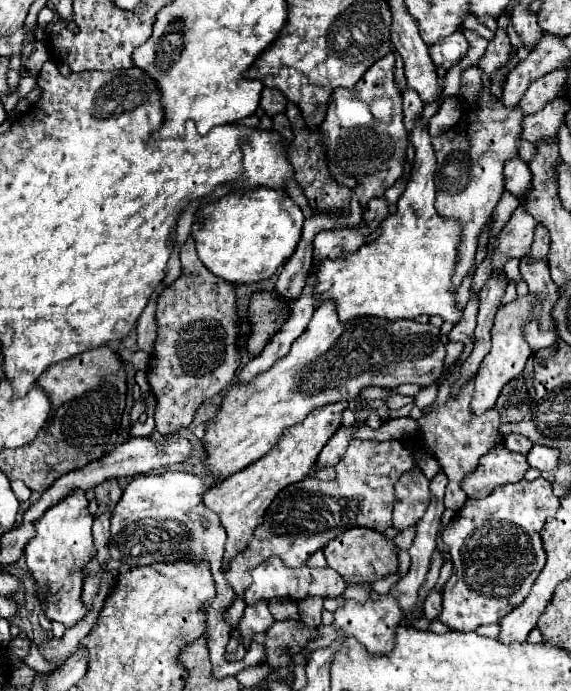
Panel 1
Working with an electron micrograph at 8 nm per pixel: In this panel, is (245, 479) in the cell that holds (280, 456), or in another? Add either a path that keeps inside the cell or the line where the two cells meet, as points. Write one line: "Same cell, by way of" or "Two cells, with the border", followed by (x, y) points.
Same cell, by way of (278, 472), (257, 473)

